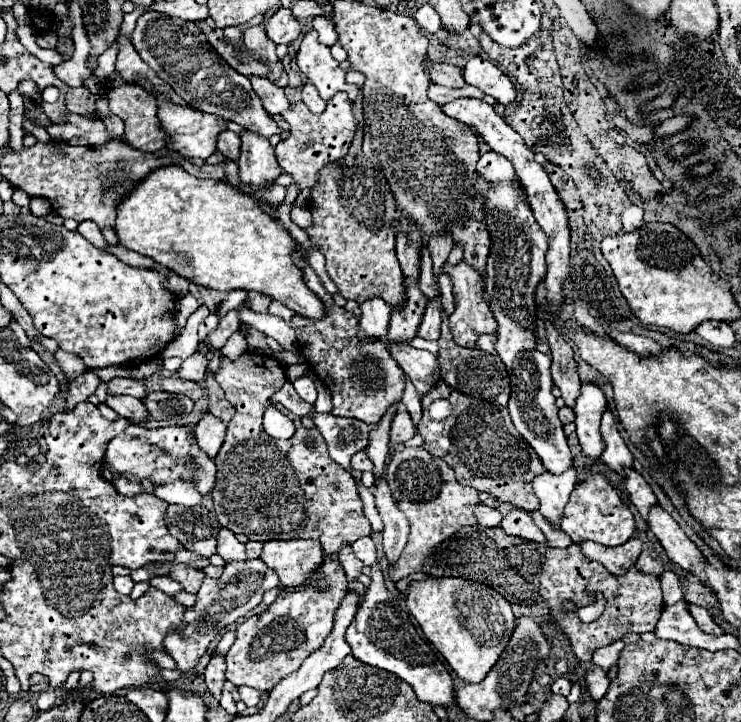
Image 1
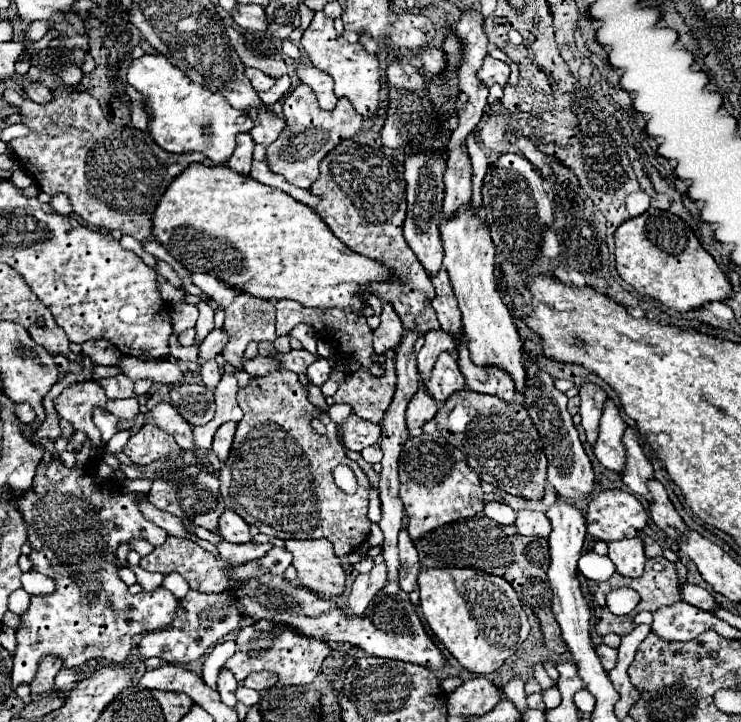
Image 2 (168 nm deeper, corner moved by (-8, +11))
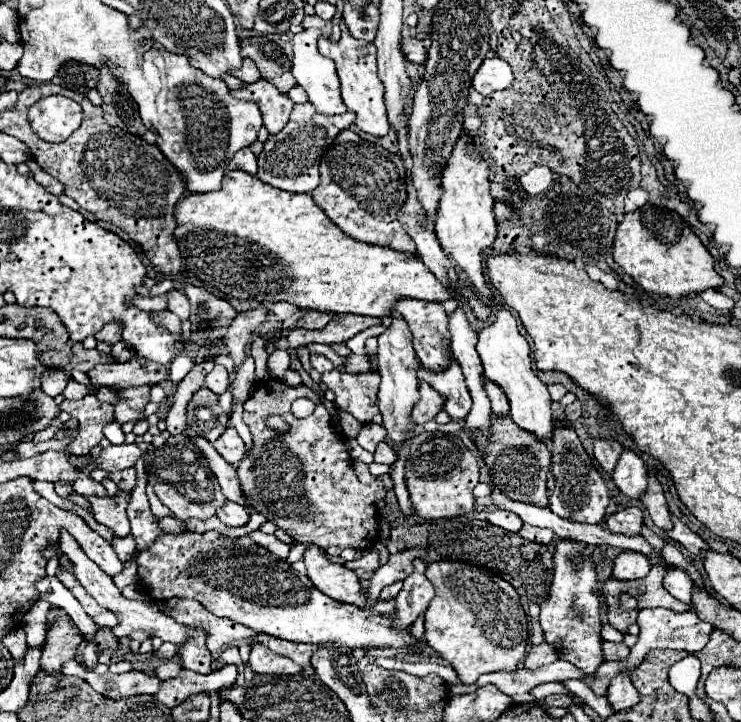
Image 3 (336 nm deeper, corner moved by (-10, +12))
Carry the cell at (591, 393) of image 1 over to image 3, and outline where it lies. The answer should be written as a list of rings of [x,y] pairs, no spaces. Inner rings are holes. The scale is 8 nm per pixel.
[[[624,450],[618,460],[618,466],[612,474],[612,480],[624,496],[640,500],[642,494],[646,492],[646,486],[648,486],[646,466],[644,466],[642,458],[630,450]]]

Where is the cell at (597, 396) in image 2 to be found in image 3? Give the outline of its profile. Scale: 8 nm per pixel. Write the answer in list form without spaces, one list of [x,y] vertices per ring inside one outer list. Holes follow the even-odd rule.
[[[594,440],[594,456],[606,474],[612,474],[622,454],[622,446],[614,440]]]

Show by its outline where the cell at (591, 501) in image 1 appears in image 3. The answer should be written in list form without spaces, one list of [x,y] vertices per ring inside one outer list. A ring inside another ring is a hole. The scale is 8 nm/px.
[[[632,506],[632,508],[626,508],[626,510],[620,510],[612,516],[606,518],[606,526],[610,532],[616,532],[616,534],[628,534],[628,536],[636,536],[640,534],[640,528],[642,528],[642,510]]]

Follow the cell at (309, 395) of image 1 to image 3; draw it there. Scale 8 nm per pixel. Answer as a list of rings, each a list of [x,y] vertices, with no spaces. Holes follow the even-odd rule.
[[[310,354],[310,364],[312,364],[320,374],[324,374],[324,372],[328,372],[328,370],[334,368],[332,362],[330,362],[326,356],[322,356],[322,354]]]

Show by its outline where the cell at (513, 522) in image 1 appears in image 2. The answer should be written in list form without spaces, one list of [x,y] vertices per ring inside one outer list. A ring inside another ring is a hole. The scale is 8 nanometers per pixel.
[[[522,509],[516,515],[516,529],[520,535],[534,535],[534,537],[548,537],[552,527],[550,521],[544,513],[532,511],[532,509]]]

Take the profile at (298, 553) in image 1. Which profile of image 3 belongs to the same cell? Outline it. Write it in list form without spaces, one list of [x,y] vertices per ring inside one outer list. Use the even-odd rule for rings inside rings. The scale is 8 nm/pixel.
[[[310,544],[306,548],[304,564],[308,568],[308,578],[322,594],[326,594],[338,602],[358,606],[358,608],[366,606],[368,596],[362,588],[356,572],[344,568],[342,564],[330,562],[322,548],[316,548],[314,544]]]

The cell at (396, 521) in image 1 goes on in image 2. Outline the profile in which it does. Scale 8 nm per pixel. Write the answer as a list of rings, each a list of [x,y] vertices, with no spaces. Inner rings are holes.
[[[402,527],[398,535],[398,549],[400,549],[400,587],[404,591],[418,589],[416,577],[420,573],[420,561],[414,543],[408,537],[408,529]]]

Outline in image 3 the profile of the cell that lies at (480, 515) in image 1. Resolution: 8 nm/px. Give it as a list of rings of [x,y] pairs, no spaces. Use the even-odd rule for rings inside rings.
[[[492,510],[488,514],[488,522],[504,528],[508,532],[520,532],[520,528],[522,528],[522,520],[518,516],[512,516],[512,512],[504,512],[504,510]]]

